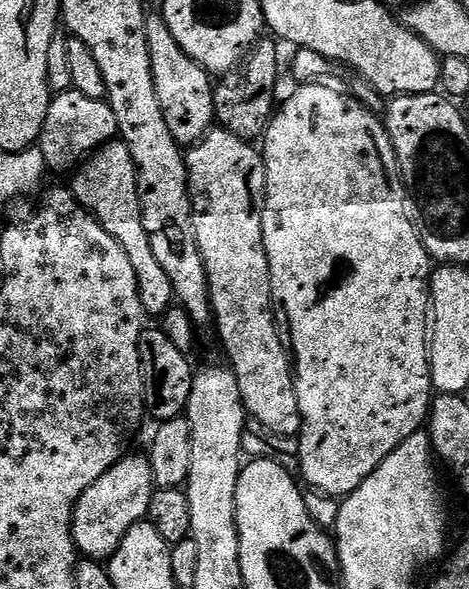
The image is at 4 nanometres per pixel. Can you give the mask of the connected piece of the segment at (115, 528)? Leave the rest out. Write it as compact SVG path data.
M122 455L117 463L111 465L97 480L94 480L77 498L71 513L71 531L76 551L85 558L107 558L112 555L125 531L132 524L142 523L149 514L149 502L153 497L155 485L151 466L144 455Z

